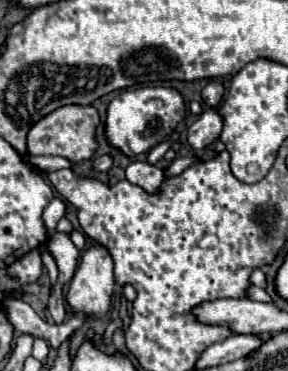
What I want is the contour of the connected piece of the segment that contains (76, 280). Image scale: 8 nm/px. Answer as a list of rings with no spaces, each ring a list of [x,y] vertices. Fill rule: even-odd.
[[[93,244],[81,256],[67,292],[67,302],[75,312],[103,316],[109,310],[113,288],[113,258],[107,248]]]

